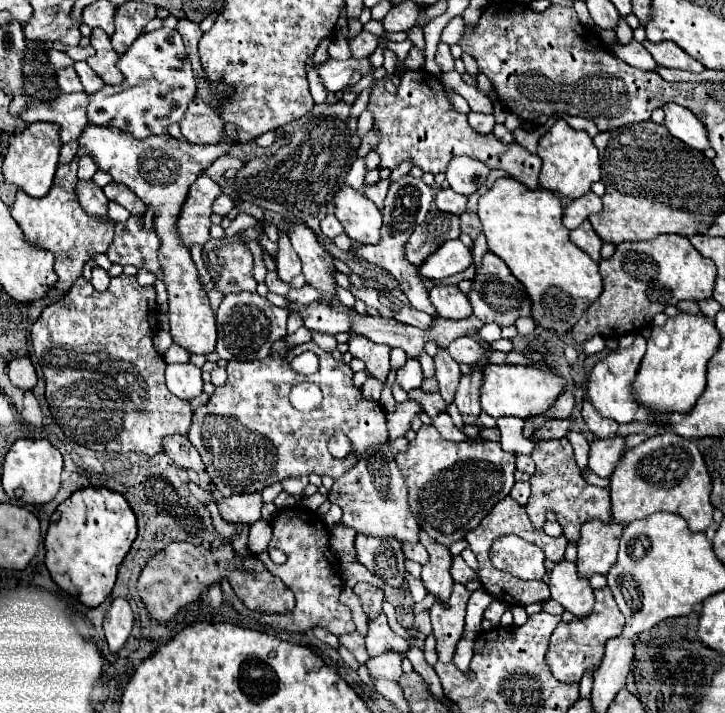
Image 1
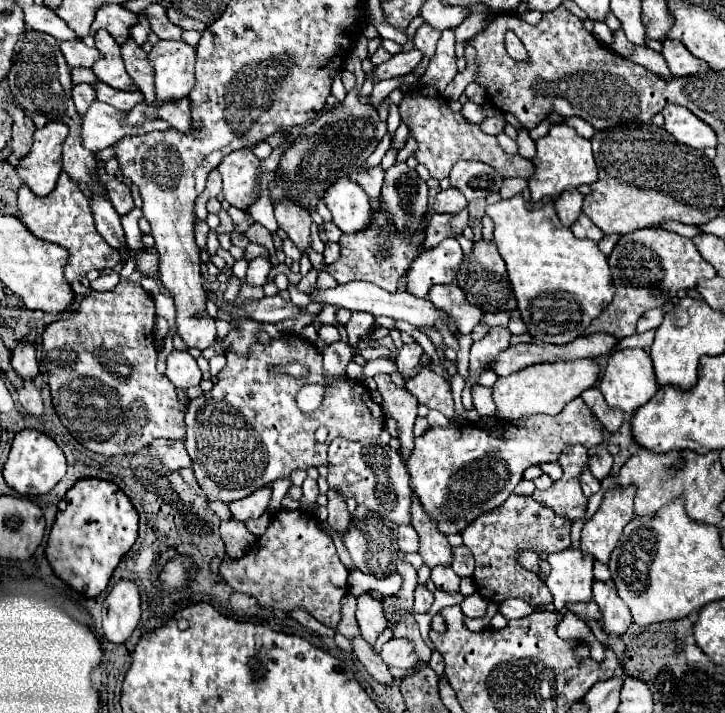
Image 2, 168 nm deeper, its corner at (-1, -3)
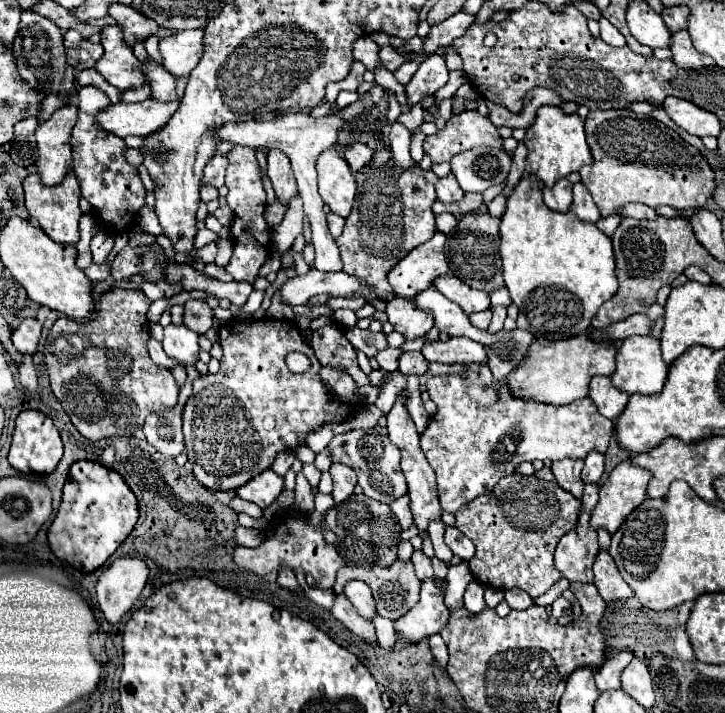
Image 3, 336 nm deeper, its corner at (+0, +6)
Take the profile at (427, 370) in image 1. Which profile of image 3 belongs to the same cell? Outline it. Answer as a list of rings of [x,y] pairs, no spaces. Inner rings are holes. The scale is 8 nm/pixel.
[[[465,364],[467,372],[463,374],[439,374],[439,376],[433,376],[429,382],[427,382],[427,392],[431,396],[431,400],[437,404],[437,412],[435,416],[431,416],[431,422],[427,426],[427,430],[421,434],[421,450],[427,458],[427,462],[431,464],[431,468],[435,470],[437,474],[437,486],[439,486],[439,500],[441,500],[441,508],[445,512],[451,512],[455,514],[463,504],[471,502],[473,498],[477,498],[479,494],[487,494],[503,476],[515,472],[515,468],[519,466],[519,462],[533,462],[533,460],[561,460],[561,458],[585,458],[591,450],[597,450],[601,454],[607,452],[607,446],[609,446],[609,440],[613,436],[613,422],[605,416],[599,414],[597,406],[591,402],[591,398],[583,398],[583,400],[575,400],[571,404],[565,404],[565,406],[553,406],[553,404],[539,404],[535,400],[523,400],[523,398],[515,398],[507,386],[507,378],[501,378],[501,380],[495,380],[489,366],[471,366],[471,364]]]

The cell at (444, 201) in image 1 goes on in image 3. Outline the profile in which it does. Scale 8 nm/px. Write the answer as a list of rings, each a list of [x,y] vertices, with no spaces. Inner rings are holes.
[[[453,174],[439,178],[435,182],[435,192],[437,192],[437,200],[441,200],[441,202],[459,202],[463,198],[463,190],[455,182]]]

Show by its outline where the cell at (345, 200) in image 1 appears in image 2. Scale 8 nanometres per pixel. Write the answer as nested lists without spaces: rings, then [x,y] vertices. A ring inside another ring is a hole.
[[[338,179],[326,191],[324,203],[330,209],[334,223],[344,233],[364,231],[372,223],[372,215],[374,215],[372,201],[350,179]]]

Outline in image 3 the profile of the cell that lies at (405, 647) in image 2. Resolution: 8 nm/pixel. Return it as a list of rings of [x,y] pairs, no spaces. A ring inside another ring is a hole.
[[[427,578],[427,582],[421,584],[419,602],[413,606],[411,612],[407,612],[399,620],[395,620],[395,630],[407,640],[421,640],[423,636],[431,636],[431,634],[441,632],[449,622],[449,614],[451,614],[449,608],[443,604],[443,590],[435,584],[435,578]]]

